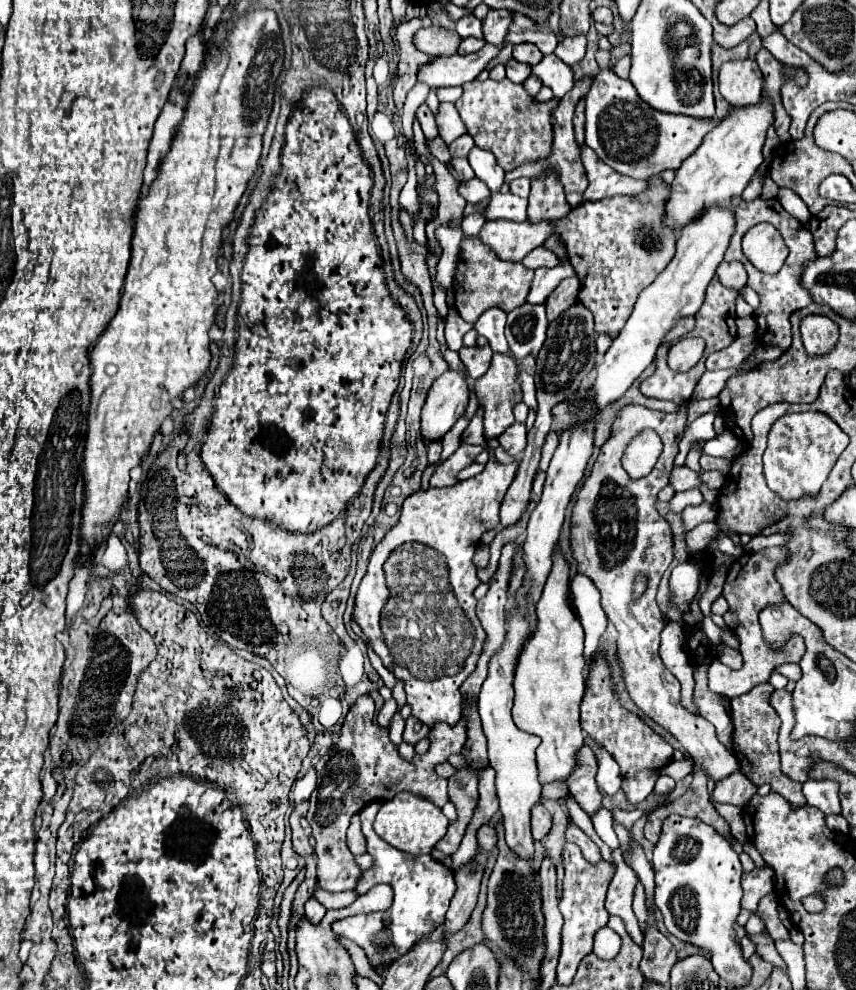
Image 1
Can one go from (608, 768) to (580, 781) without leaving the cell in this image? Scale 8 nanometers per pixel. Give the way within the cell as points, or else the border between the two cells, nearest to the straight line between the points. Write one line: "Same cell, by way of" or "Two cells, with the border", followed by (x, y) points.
Two cells, with the border (584, 745), (588, 745), (595, 755), (595, 760), (598, 764), (596, 781), (600, 791), (603, 793)

